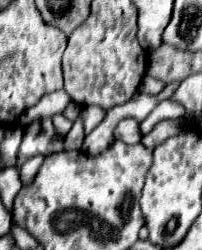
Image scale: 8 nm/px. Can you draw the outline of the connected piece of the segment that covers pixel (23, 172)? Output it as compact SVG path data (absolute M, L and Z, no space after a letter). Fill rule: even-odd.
M35 156L29 160L27 160L22 167L20 168L20 178L23 185L30 184L37 174L44 157L43 156Z

